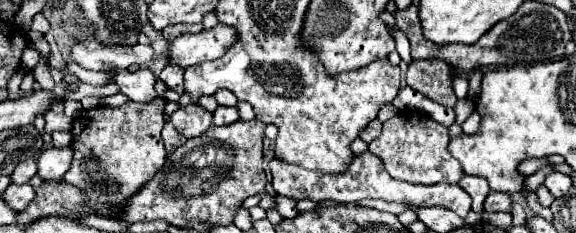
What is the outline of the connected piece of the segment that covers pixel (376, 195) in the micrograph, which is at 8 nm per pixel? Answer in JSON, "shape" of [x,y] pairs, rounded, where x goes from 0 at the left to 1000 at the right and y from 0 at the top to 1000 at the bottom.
{"shape":[[[644,648],[613,665],[613,700],[606,700],[606,734],[599,734],[599,751],[550,751],[550,734],[516,717],[516,700],[495,700],[491,682],[481,682],[481,674],[467,691],[467,725],[474,751],[474,811],[484,837],[505,845],[512,863],[540,854],[554,871],[561,854],[578,854],[585,871],[616,871],[630,854],[665,854],[665,863],[714,880],[714,888],[773,888],[790,906],[797,931],[811,931],[818,897],[814,828],[807,828],[797,794],[780,794],[780,785],[717,794],[703,777],[686,777],[668,734],[668,717],[661,717],[661,682],[655,682],[655,665],[648,665]]]}

